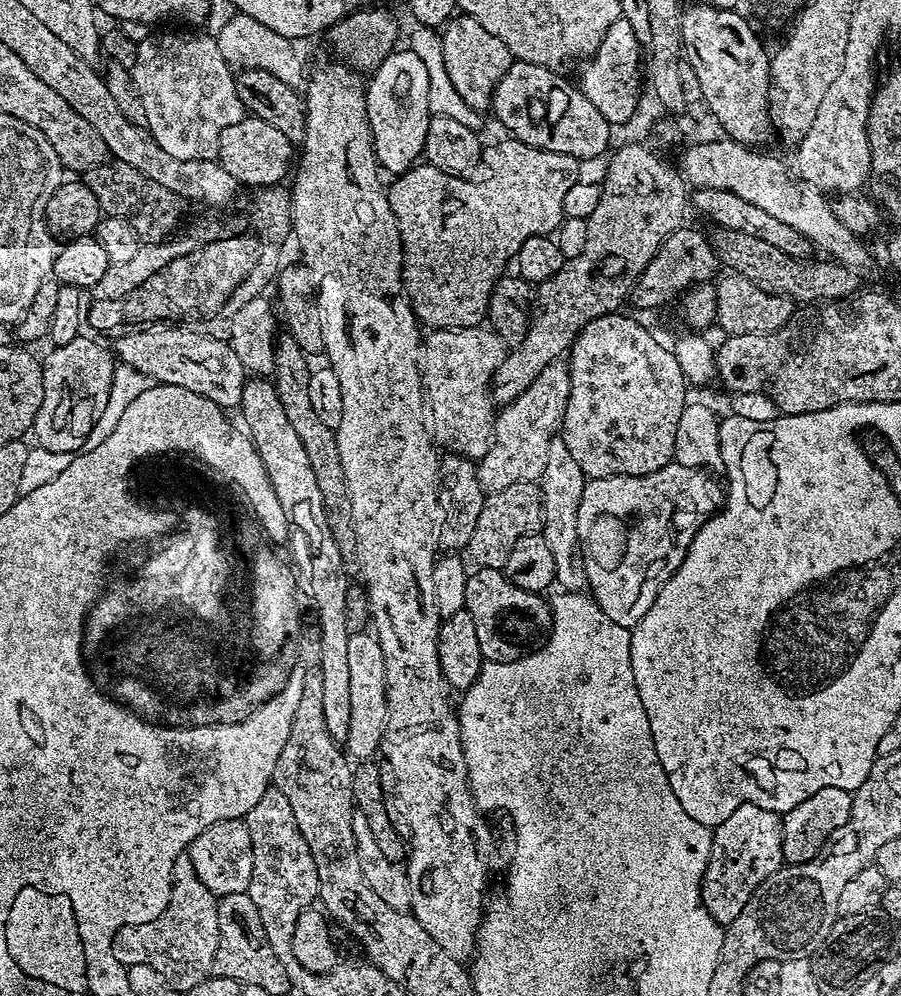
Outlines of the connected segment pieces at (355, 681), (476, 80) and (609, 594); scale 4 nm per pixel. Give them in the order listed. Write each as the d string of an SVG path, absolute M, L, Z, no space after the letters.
M367 631L354 632L350 638L350 730L346 737L347 755L356 762L371 761L375 757L372 755L381 751L387 726L388 698L380 641Z
M463 14L453 15L443 25L442 35L442 62L446 62L446 74L450 82L454 82L454 90L462 94L462 98L470 107L484 110L491 105L492 92L498 86L502 74L514 63L514 57L510 54L510 46L502 42L502 38L494 38L482 22L475 20L473 16Z
M673 462L662 466L662 470L654 470L654 474L646 474L645 476L603 476L597 480L589 479L585 483L582 490L582 502L578 506L578 538L580 539L578 552L582 557L584 578L587 587L590 589L590 595L595 600L596 605L610 618L610 622L618 622L618 626L629 630L635 628L637 622L646 614L646 610L650 610L650 606L654 606L654 598L658 598L662 586L682 566L682 562L688 556L688 548L692 545L692 540L696 537L696 532L700 529L701 524L707 517L716 515L723 505L726 495L725 485L721 481L719 484L712 476L715 475L699 468L682 466Z

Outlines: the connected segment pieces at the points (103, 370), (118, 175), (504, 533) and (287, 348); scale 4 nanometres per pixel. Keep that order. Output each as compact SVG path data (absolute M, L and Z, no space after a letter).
M81 334L74 338L74 342L66 342L51 350L53 352L42 360L44 397L34 425L35 443L51 452L76 454L89 443L88 435L95 430L96 423L108 408L117 361L109 349L108 353L88 334Z
M100 164L87 172L86 183L98 198L103 215L126 218L144 242L161 242L177 218L186 215L186 202L181 196L129 164Z
M539 483L506 486L506 490L493 492L485 499L478 526L474 526L474 538L470 538L467 551L472 552L479 567L503 569L506 558L510 558L510 550L514 550L514 542L518 542L518 538L537 535L543 526L544 507Z
M287 334L279 337L275 350L276 376L274 375L274 383L276 393L282 398L282 406L286 406L286 416L290 418L294 430L298 430L298 438L302 438L302 446L306 446L306 454L310 454L310 462L314 466L314 474L318 478L318 484L322 490L324 507L332 514L336 514L336 512L351 513L348 483L342 466L342 458L338 452L335 431L323 419L320 419L318 410L315 409L315 402L312 400L311 376L313 369L308 368L309 357L298 346L298 342L294 342L294 338Z

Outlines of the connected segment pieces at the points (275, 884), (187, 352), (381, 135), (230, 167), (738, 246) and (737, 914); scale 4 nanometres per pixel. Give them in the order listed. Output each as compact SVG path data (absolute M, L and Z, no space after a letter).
M269 786L266 794L258 798L258 806L248 812L246 823L252 832L254 846L254 874L250 894L260 907L265 925L274 929L275 939L281 945L291 945L298 916L313 903L314 886L320 882L316 856L300 833L294 812L290 810L290 802L286 802L286 794L274 786Z
M150 328L132 330L117 342L114 352L136 372L149 376L149 381L194 390L202 398L225 410L243 405L245 361L227 339L192 332L189 328Z
M398 48L390 53L369 77L365 100L377 163L392 176L413 167L423 153L432 117L429 90L430 76L426 64L410 48Z
M248 114L244 120L229 126L221 134L218 163L235 178L237 185L249 184L252 190L263 190L279 185L283 181L280 179L287 174L288 167L290 172L294 164L294 145L286 138L286 134L282 134L275 126L270 126L270 122L262 122L256 116Z
M717 227L714 232L716 233L711 233L710 239L712 248L716 251L717 261L723 267L725 264L725 269L739 273L743 279L753 283L756 289L780 294L808 306L813 302L825 300L846 300L850 296L857 295L861 287L859 286L861 277L855 271L831 258L800 259L784 254L782 250L751 234L722 227Z
M753 804L738 806L738 810L734 810L734 814L715 829L714 844L718 849L718 858L713 859L704 879L706 907L722 926L731 926L749 911L753 903L752 895L756 891L759 893L785 867L781 813L762 810L762 806Z

